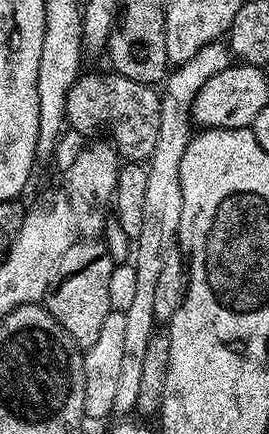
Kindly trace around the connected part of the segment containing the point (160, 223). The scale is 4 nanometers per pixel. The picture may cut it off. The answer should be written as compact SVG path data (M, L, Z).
M216 41L205 45L189 61L178 64L168 74L161 87L159 104L161 105L161 125L159 140L153 145L151 158L146 160L147 183L145 188L145 210L141 237L133 243L133 264L137 273L137 289L129 310L123 312L125 317L125 354L121 356L121 378L117 384L117 393L113 400L113 412L116 416L127 417L135 411L137 392L141 389L141 373L145 348L149 345L149 337L154 335L157 324L153 317L153 296L161 268L165 265L165 257L176 250L179 226L181 225L181 157L185 157L185 149L193 134L191 110L197 93L201 93L201 85L213 77L213 73L221 73L221 69L232 66L233 56L226 42Z

